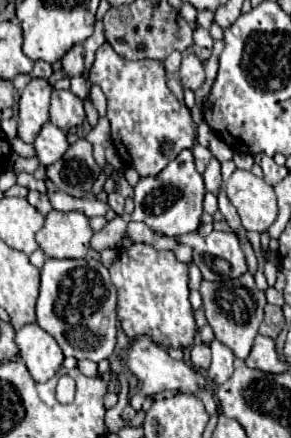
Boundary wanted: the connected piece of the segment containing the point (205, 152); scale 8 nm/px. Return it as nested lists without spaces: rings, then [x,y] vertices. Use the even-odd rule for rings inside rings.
[[[195,143],[195,147],[193,147],[191,151],[193,151],[193,157],[195,157],[197,171],[199,171],[199,173],[203,173],[203,171],[205,171],[205,167],[207,167],[207,163],[209,163],[209,159],[211,159],[211,151],[209,151],[207,147],[201,147],[199,143]]]

